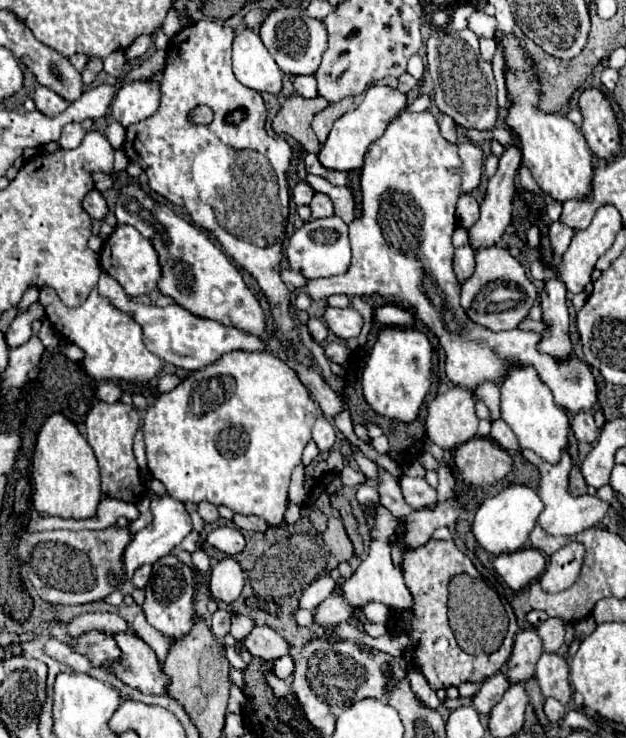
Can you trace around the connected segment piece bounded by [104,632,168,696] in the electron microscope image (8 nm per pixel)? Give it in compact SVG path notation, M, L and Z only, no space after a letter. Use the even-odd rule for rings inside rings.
M118 632L116 644L120 644L120 652L124 652L124 660L116 664L116 668L104 668L108 674L122 680L126 686L140 690L142 694L166 694L168 678L160 670L162 666L156 660L154 650L136 634Z

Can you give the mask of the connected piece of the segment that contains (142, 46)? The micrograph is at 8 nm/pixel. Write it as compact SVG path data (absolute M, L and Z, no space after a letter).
M140 36L140 38L126 50L126 58L132 60L132 58L140 58L140 56L144 56L146 50L148 50L148 46L150 46L150 42L152 42L150 36Z

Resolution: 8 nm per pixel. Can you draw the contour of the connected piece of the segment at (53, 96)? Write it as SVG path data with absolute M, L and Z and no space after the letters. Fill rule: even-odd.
M38 86L34 92L34 104L38 108L38 112L42 112L44 116L58 116L60 112L64 112L68 108L68 102L58 96L56 92L52 92L50 88Z

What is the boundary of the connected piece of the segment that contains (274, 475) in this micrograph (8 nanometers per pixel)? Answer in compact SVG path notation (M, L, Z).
M228 352L228 356L222 356L216 360L216 364L208 364L208 368L200 368L196 372L190 372L172 392L160 394L152 406L148 406L146 418L142 422L144 428L144 442L146 442L146 458L148 458L148 470L152 478L160 480L166 486L166 492L184 504L200 504L200 502L212 502L212 504L224 504L232 512L242 516L260 516L262 520L268 520L268 526L282 528L284 526L284 512L288 506L288 484L292 470L302 462L302 450L310 442L310 428L314 420L318 418L320 406L310 398L306 386L298 380L296 372L290 370L282 360L278 360L270 352Z

